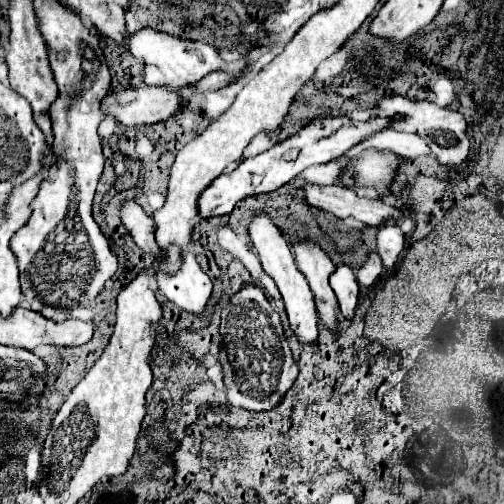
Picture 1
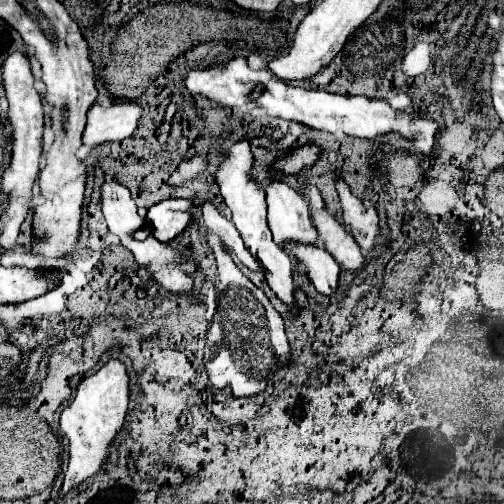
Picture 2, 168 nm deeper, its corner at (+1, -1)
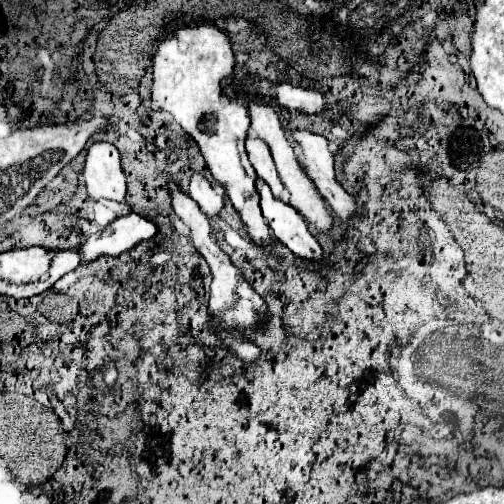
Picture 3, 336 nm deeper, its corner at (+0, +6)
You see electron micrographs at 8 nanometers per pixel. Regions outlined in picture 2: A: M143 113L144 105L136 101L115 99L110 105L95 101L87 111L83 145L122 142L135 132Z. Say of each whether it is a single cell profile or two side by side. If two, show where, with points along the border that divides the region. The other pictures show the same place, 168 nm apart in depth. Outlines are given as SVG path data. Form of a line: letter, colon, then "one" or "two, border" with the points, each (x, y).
A: one

